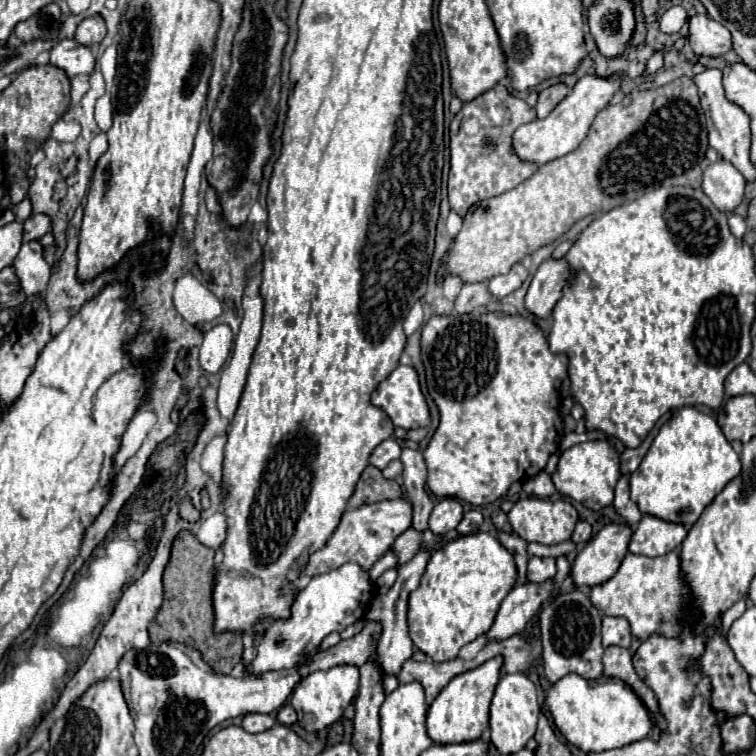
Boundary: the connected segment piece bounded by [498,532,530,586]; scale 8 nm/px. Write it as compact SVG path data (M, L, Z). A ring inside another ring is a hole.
M500 532L500 536L498 536L498 540L500 540L500 544L508 550L508 552L512 552L512 556L514 556L514 560L516 560L516 570L518 570L518 580L516 580L516 586L520 586L520 584L524 584L526 582L526 564L528 564L528 544L522 540L522 538L518 538L516 534L504 534L504 532Z

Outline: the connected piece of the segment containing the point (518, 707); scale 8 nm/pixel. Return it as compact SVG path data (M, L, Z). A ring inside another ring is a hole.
M504 674L496 686L492 706L490 706L490 732L492 744L500 754L514 754L526 746L526 742L536 732L536 722L540 716L540 704L536 696L536 686L528 680L526 674Z

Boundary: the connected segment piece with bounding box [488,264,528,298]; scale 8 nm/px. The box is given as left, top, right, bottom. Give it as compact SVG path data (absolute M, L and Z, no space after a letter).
M516 264L508 274L492 278L488 282L488 292L494 298L506 298L508 294L512 294L514 290L518 290L522 286L524 278L528 278L528 270L522 264Z

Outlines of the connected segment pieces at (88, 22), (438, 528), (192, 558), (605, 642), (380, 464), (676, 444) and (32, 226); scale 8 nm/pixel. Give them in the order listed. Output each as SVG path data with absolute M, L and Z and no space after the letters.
M100 16L82 20L76 30L76 42L80 42L82 46L88 46L88 48L96 48L104 40L104 36L106 36L106 26Z
M444 498L434 506L434 510L430 514L430 530L434 534L442 536L448 530L454 530L460 520L462 520L462 504L460 504L460 500Z
M180 532L172 544L170 562L164 570L164 602L158 610L152 626L148 628L154 644L172 640L184 646L192 646L200 650L200 656L208 666L212 666L218 674L230 674L242 658L242 634L224 632L214 634L214 612L212 612L212 586L214 586L214 550L206 548L196 540L190 532Z
M604 616L602 618L602 646L630 646L630 626L626 618L614 618L614 616Z
M388 438L388 440L384 440L384 442L372 452L370 464L376 466L378 470L384 470L392 460L396 460L396 458L400 456L400 452L402 452L400 444L398 444L394 438Z
M684 406L658 430L640 468L630 476L630 498L642 514L682 524L690 530L712 498L740 474L740 456L724 438L718 422L694 406Z
M34 214L28 220L24 220L24 232L22 232L22 242L38 240L46 232L50 232L50 218L46 214Z

